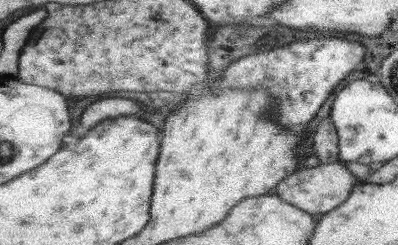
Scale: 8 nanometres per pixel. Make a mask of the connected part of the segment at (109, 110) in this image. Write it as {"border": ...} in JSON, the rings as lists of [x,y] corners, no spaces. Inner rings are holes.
{"border":[[[106,98],[100,102],[94,102],[82,116],[82,126],[86,130],[92,130],[106,118],[116,118],[116,116],[140,116],[145,112],[145,104],[138,104],[128,98]]]}

